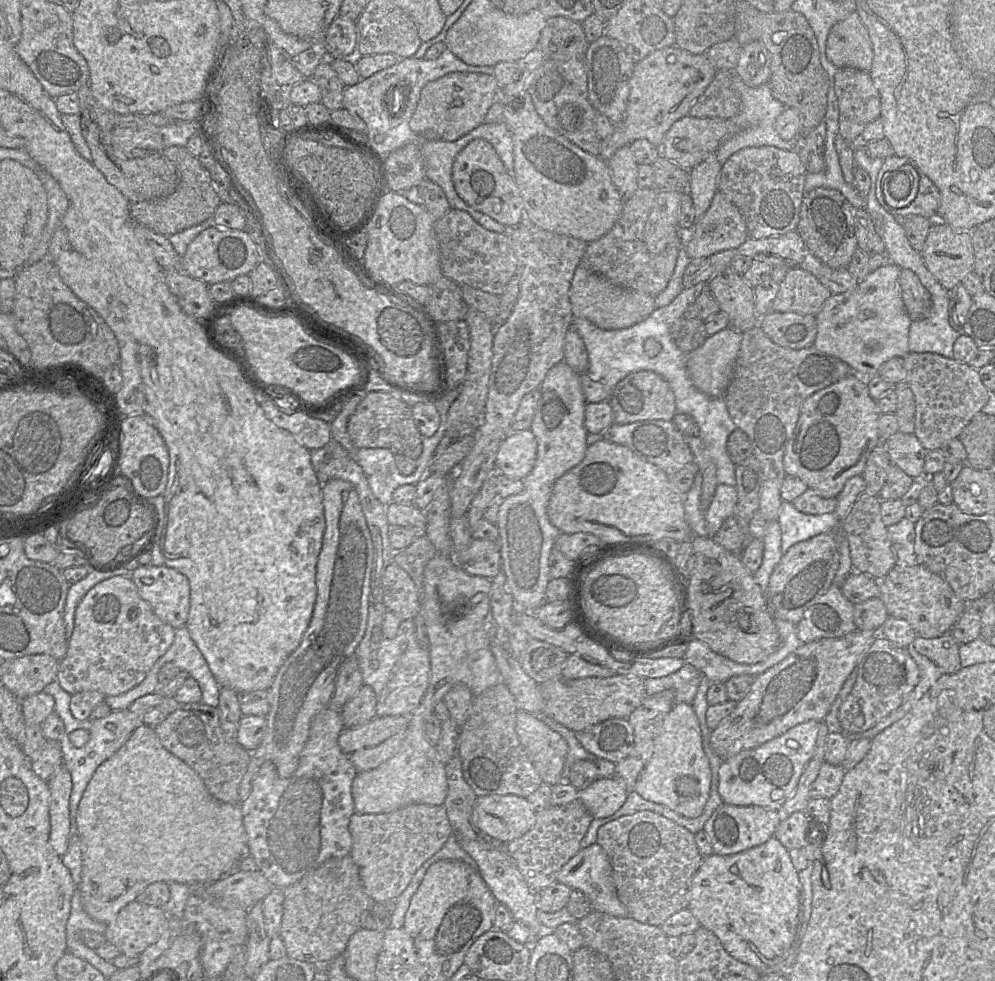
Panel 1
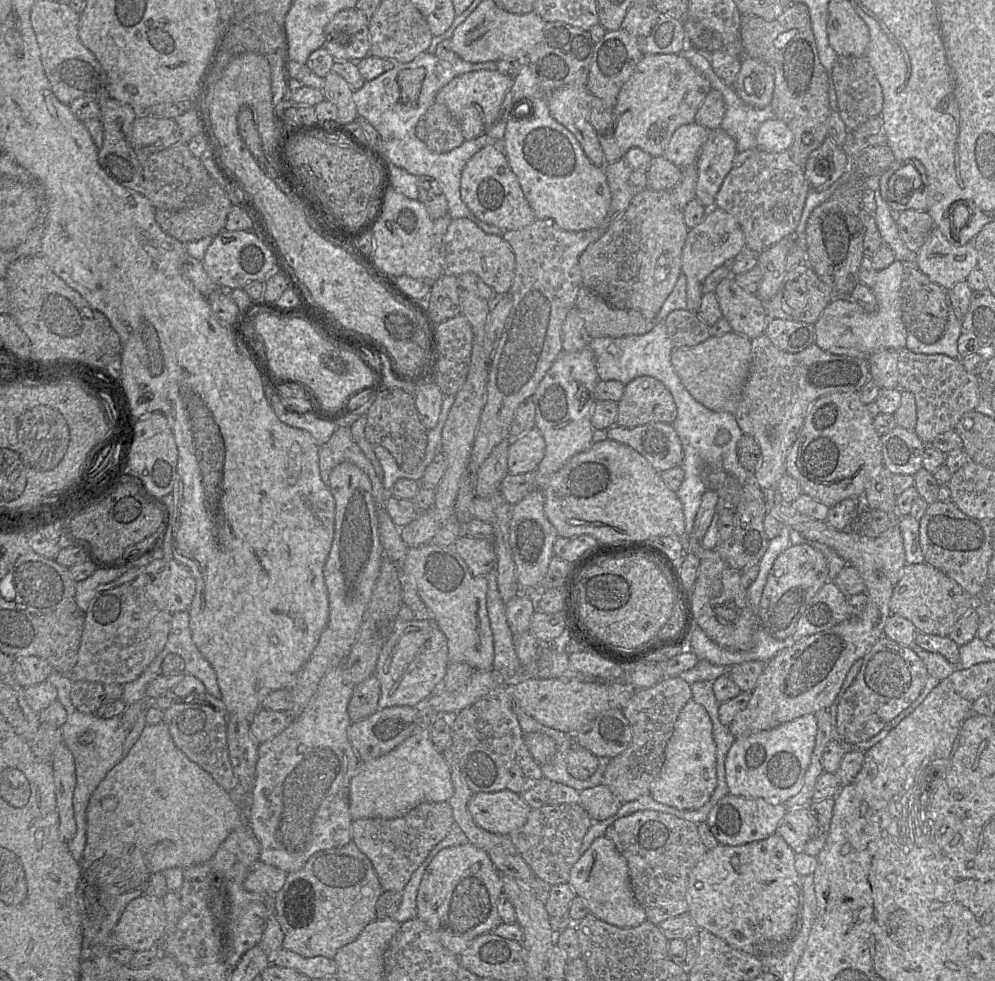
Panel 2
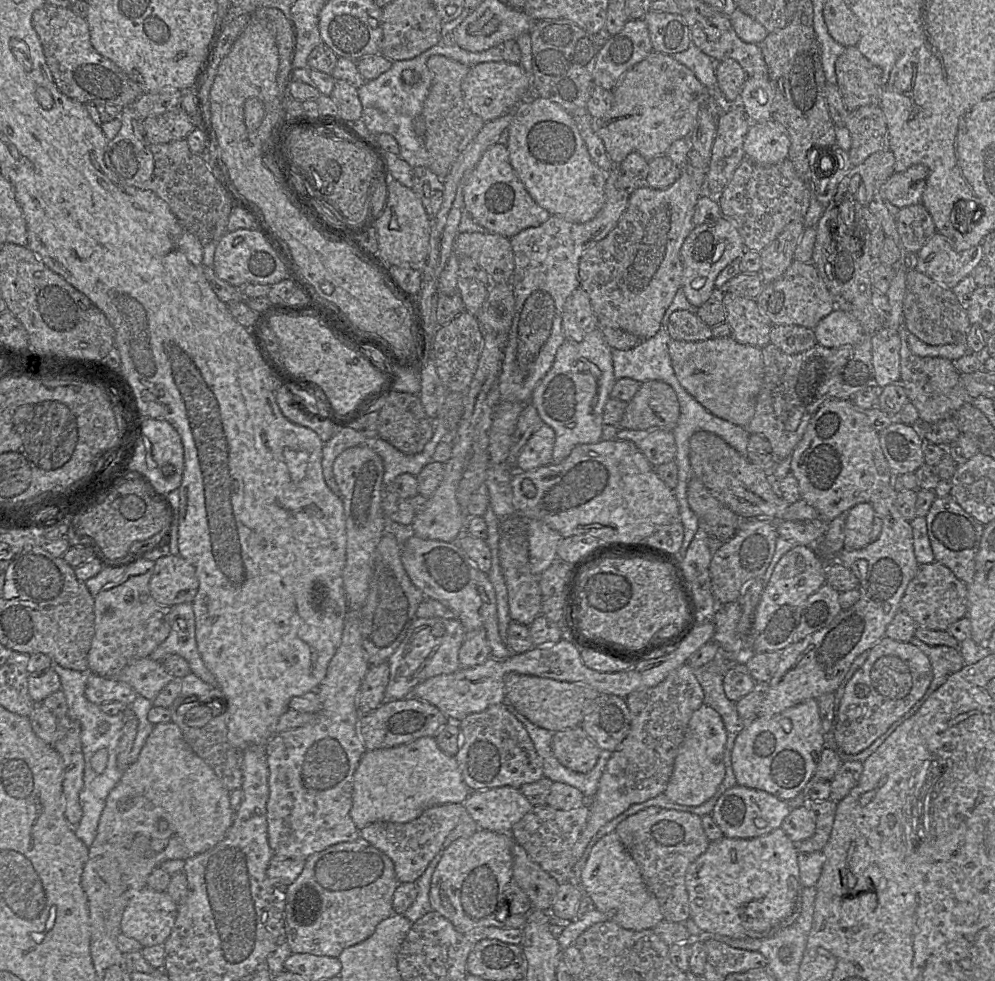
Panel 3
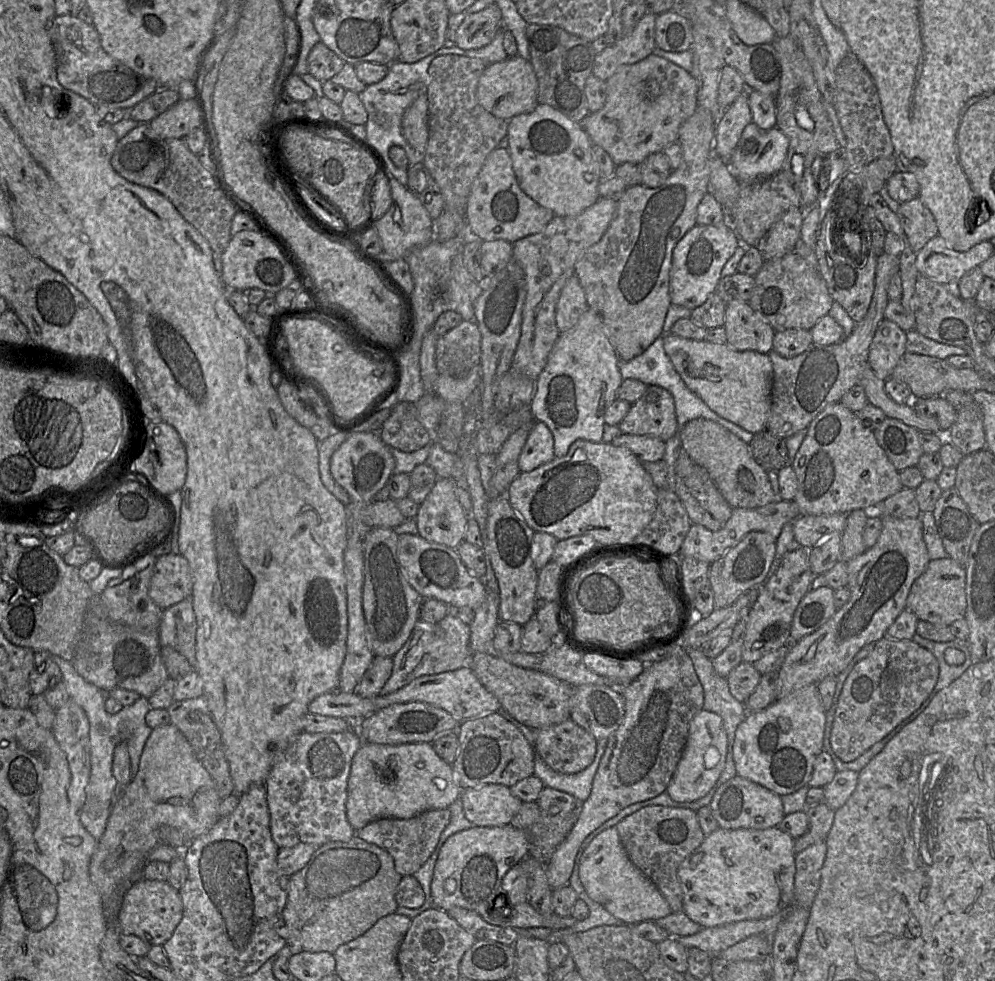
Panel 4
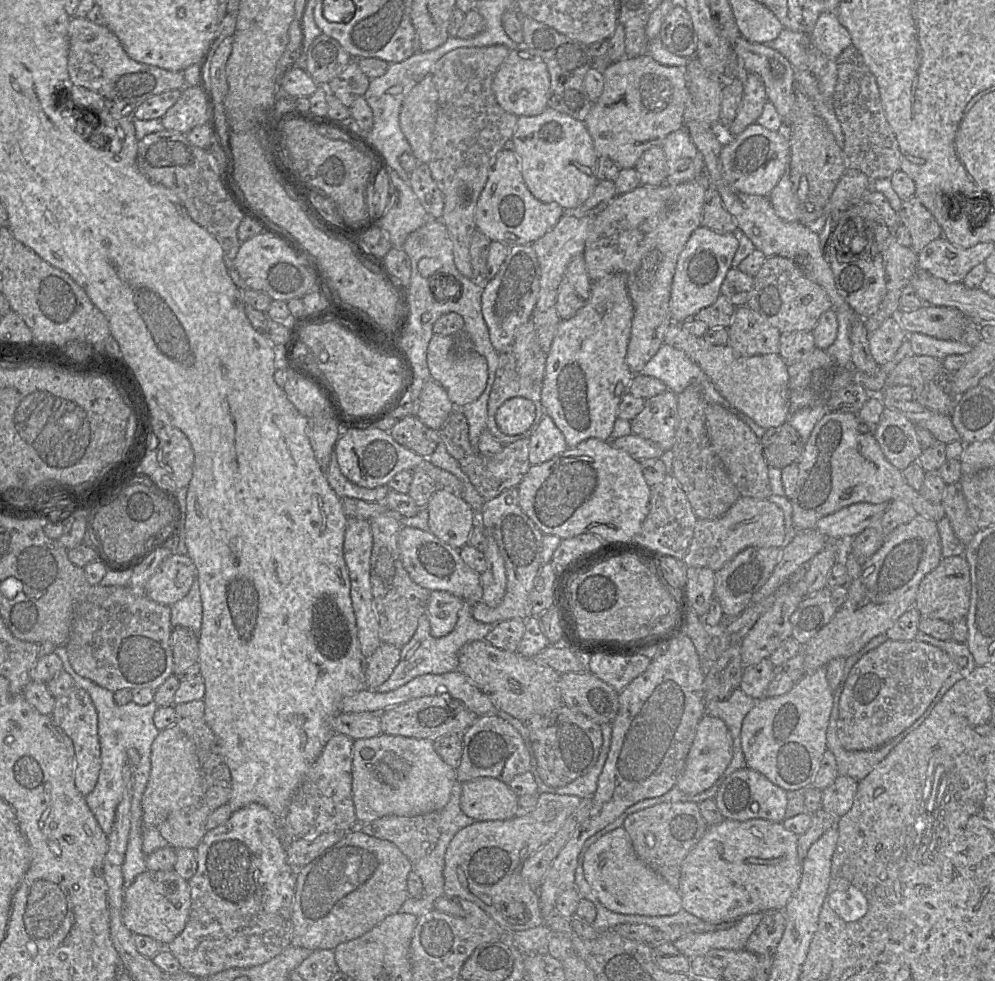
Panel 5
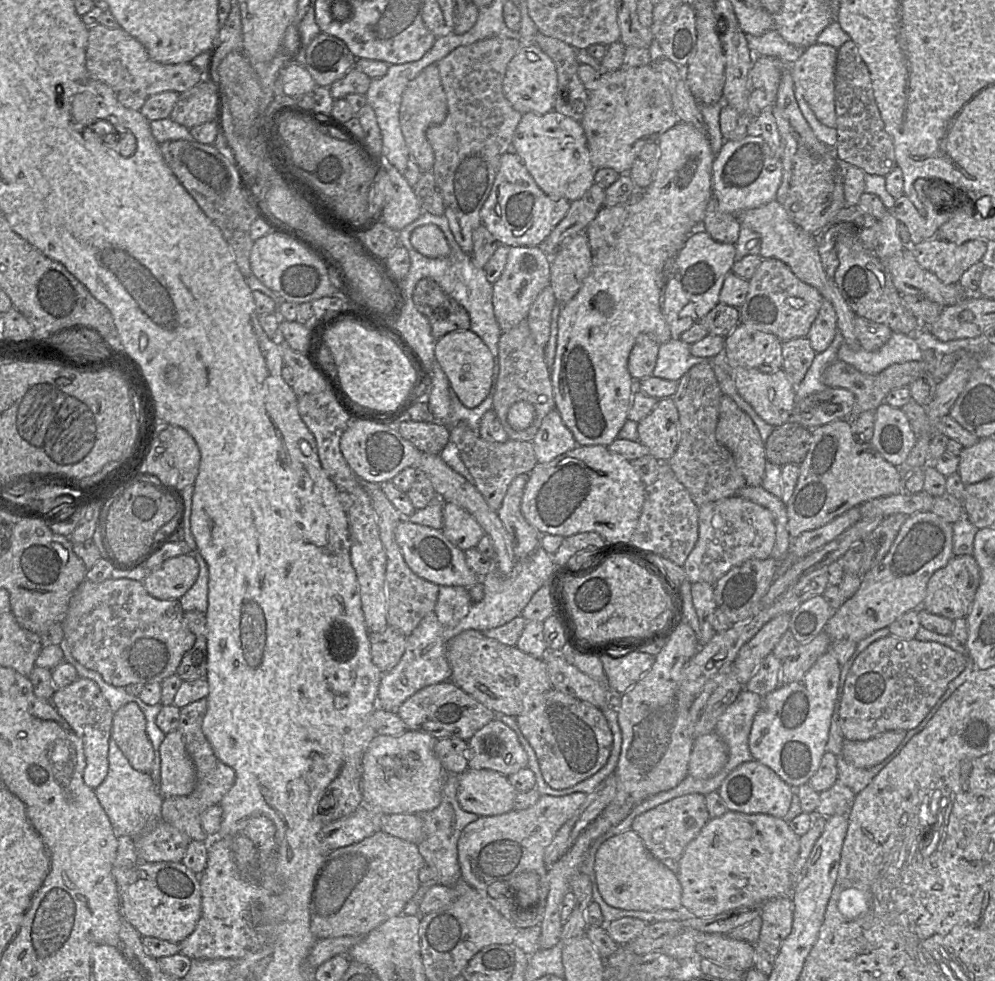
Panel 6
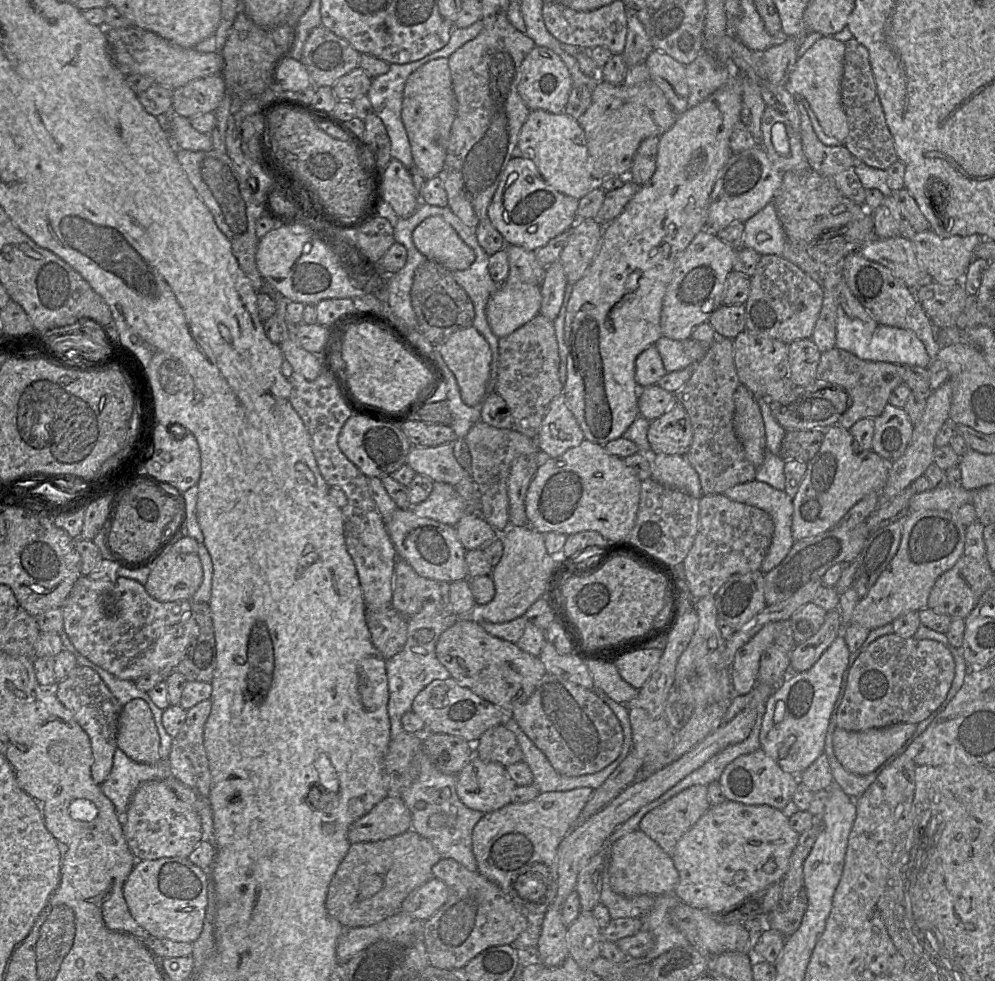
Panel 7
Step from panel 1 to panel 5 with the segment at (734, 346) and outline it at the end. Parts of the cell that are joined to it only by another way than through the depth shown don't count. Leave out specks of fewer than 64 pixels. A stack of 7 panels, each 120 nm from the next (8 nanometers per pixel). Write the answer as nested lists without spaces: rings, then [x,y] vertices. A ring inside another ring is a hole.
[[[672,322],[664,336],[664,344],[682,350],[712,381],[720,394],[737,410],[764,429],[775,428],[789,419],[788,365],[779,354],[738,355],[728,344],[713,345],[704,337],[694,336]]]

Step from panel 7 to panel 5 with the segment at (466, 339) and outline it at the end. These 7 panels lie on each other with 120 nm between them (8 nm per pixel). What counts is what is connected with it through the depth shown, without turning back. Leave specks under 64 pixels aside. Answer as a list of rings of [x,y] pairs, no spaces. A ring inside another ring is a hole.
[[[432,335],[427,348],[427,366],[430,378],[446,390],[454,407],[476,401],[485,390],[488,380],[486,358],[474,349],[469,352],[458,352],[455,349],[455,337],[452,335]]]

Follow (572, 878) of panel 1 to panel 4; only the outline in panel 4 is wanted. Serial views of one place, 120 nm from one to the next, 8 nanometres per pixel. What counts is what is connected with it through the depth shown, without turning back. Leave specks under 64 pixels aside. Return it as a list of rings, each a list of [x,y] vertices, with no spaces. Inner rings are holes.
[[[615,827],[600,832],[585,848],[579,863],[579,878],[588,896],[623,924],[656,921],[672,913],[657,886],[629,859]]]

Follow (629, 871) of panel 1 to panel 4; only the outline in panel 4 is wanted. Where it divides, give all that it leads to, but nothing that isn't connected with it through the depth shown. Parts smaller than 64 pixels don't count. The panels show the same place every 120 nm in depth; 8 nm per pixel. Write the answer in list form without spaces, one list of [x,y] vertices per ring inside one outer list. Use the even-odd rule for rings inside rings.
[[[651,805],[627,815],[615,828],[631,862],[657,886],[672,913],[683,911],[683,892],[678,870],[680,864],[705,838],[697,812],[687,808]]]

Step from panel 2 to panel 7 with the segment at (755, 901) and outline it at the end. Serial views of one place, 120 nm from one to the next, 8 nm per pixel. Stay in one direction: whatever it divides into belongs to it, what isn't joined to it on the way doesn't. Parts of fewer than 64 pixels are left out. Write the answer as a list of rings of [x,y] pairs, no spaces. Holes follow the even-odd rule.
[[[730,800],[710,806],[693,827],[677,842],[672,854],[678,872],[674,894],[691,907],[718,915],[746,897],[762,891],[784,877],[799,834],[790,827],[782,810],[769,805],[746,805]]]

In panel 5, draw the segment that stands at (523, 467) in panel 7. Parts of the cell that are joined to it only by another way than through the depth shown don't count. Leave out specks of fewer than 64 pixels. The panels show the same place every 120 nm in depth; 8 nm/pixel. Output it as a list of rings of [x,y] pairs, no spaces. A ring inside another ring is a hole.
[[[517,486],[506,489],[495,498],[485,501],[477,515],[478,523],[486,531],[486,537],[491,536],[498,545],[505,563],[507,585],[506,592],[498,606],[490,607],[483,602],[477,602],[472,608],[472,615],[477,621],[488,624],[497,624],[510,619],[526,620],[531,616],[530,594],[543,566],[542,540],[544,534],[521,509]]]

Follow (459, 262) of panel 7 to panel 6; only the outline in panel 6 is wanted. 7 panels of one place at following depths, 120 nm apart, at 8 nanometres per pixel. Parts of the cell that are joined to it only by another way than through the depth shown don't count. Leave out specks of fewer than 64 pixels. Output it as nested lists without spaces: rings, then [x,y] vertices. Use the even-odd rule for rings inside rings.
[[[434,224],[417,227],[410,241],[416,251],[428,258],[448,257],[451,249],[442,230]]]

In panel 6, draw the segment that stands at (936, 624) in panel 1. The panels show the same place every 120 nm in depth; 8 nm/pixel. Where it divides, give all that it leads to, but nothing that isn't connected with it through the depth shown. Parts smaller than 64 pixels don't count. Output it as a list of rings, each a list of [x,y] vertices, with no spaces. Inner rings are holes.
[[[953,555],[928,579],[921,601],[922,610],[949,621],[964,618],[969,611],[979,584],[979,571],[972,555]]]

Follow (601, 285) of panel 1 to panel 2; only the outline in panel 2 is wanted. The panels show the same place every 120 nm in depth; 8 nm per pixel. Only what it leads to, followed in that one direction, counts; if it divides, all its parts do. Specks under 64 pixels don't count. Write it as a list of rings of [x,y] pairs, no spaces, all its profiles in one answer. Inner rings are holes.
[[[584,285],[578,291],[575,308],[584,320],[591,339],[643,335],[656,324],[656,319],[646,318],[638,310],[610,305]]]

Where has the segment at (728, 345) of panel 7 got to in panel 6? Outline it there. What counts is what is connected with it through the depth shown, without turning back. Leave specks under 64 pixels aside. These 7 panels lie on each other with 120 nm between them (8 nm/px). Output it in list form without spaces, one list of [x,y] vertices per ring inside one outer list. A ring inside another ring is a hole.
[[[710,361],[694,365],[678,382],[672,399],[678,409],[680,439],[674,455],[666,464],[684,485],[694,503],[705,503],[737,495],[746,480],[737,468],[732,453],[716,438],[719,407],[723,393]]]

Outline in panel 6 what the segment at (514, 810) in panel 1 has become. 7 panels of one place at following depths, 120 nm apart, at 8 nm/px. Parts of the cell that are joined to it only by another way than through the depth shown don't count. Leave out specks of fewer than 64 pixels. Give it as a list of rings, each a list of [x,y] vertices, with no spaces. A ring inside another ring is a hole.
[[[467,769],[459,775],[457,799],[460,807],[477,816],[494,816],[513,809],[517,795],[508,778],[489,770]]]

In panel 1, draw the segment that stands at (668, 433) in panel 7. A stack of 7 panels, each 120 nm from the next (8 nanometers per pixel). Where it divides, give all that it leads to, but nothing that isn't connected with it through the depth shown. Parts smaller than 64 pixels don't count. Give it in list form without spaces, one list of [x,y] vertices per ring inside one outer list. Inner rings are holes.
[[[653,371],[630,373],[611,389],[611,395],[606,401],[611,405],[613,422],[617,424],[646,420],[672,421],[677,413],[675,395],[669,383]]]

